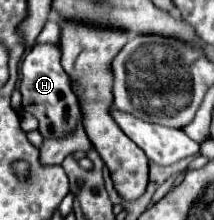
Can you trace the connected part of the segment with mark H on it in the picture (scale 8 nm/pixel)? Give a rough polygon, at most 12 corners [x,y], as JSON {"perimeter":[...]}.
{"perimeter":[[55,43],[21,59],[23,109],[43,137],[79,119],[71,79]]}

